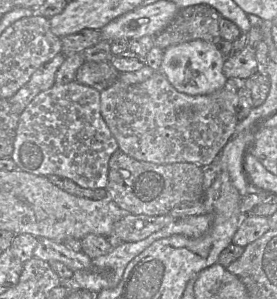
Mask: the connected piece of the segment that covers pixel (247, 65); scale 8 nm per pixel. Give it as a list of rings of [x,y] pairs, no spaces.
[[[253,26],[247,33],[245,48],[240,53],[230,56],[224,62],[223,73],[228,79],[239,78],[246,80],[260,71],[260,66],[256,59],[256,48],[261,40],[261,29]]]

